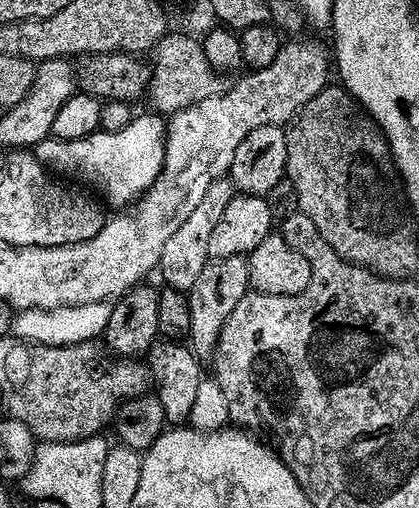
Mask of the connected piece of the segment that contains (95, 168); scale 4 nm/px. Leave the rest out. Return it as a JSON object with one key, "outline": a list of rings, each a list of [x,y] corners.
{"outline":[[[160,115],[155,118],[154,125],[152,125],[150,116],[140,117],[124,129],[114,129],[114,137],[98,137],[98,139],[92,139],[90,143],[82,143],[78,147],[78,151],[102,149],[100,153],[94,151],[94,153],[83,155],[86,167],[84,176],[94,179],[98,185],[102,185],[108,190],[108,193],[111,193],[111,198],[115,201],[118,211],[125,210],[139,202],[146,192],[157,183],[165,167],[167,147],[170,144],[167,120]]]}

